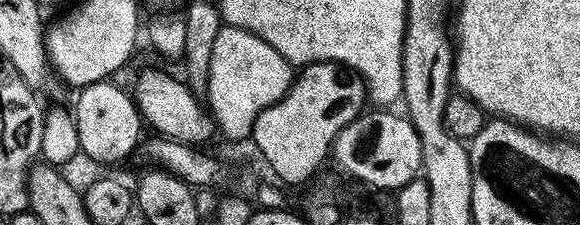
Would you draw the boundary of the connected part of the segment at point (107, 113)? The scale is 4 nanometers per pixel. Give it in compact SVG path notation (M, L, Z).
M104 79L82 86L78 90L79 98L75 101L75 109L73 108L79 153L99 165L115 165L118 161L125 160L134 149L136 152L140 148L144 136L145 122L139 114L134 96L113 82L114 80Z

